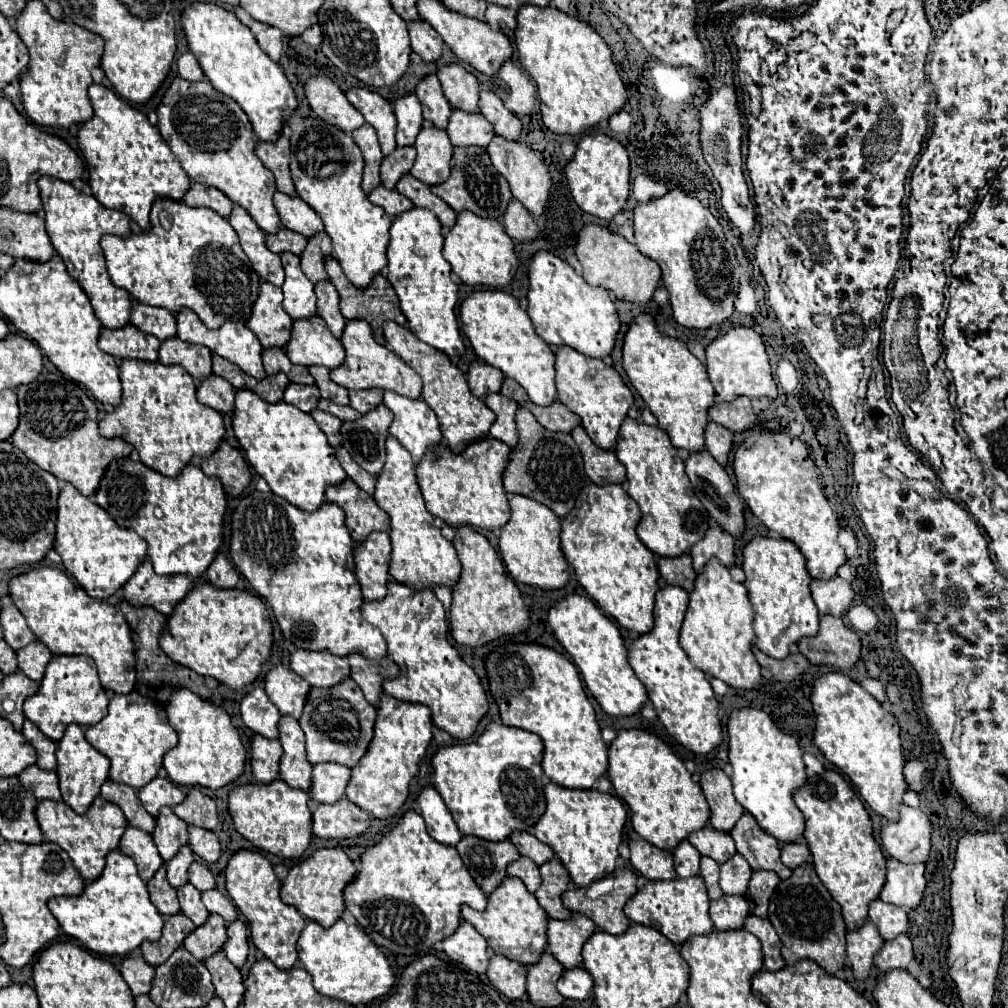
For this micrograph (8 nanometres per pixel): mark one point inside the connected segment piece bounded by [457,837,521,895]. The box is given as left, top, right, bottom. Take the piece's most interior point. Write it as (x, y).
(486, 861)

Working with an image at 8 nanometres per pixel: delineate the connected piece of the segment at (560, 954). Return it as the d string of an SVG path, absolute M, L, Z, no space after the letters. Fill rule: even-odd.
M573 913L571 919L567 921L557 921L551 919L549 921L549 945L547 951L565 967L565 969L573 969L573 967L581 967L583 965L583 957L581 957L581 949L585 945L585 941L597 931L595 923L581 915L581 913Z

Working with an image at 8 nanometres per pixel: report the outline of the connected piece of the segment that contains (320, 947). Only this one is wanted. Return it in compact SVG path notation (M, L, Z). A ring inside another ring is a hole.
M339 919L333 927L323 929L315 921L307 921L299 943L301 967L313 977L315 989L331 999L345 1001L349 1005L367 1005L373 999L385 997L395 985L395 975L379 951L379 947L357 925L347 925Z

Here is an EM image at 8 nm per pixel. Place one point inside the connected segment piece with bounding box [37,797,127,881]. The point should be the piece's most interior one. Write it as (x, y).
(87, 838)

